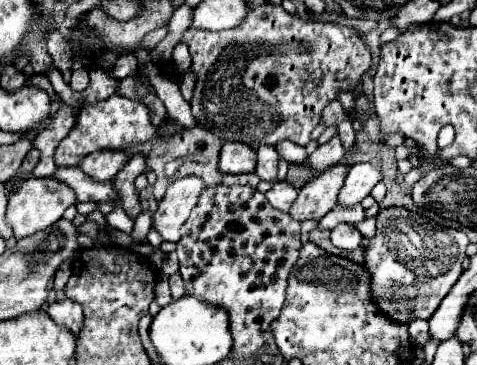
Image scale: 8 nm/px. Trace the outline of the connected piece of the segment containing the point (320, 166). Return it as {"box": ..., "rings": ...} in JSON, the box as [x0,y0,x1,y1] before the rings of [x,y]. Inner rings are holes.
{"box":[306,134,344,174],"rings":[[[336,134],[330,142],[320,144],[318,150],[308,156],[306,162],[312,168],[312,172],[318,174],[318,172],[322,172],[322,170],[326,170],[330,166],[336,166],[342,160],[342,156],[344,156],[344,146],[342,146],[342,142],[340,142],[340,138]]]}

